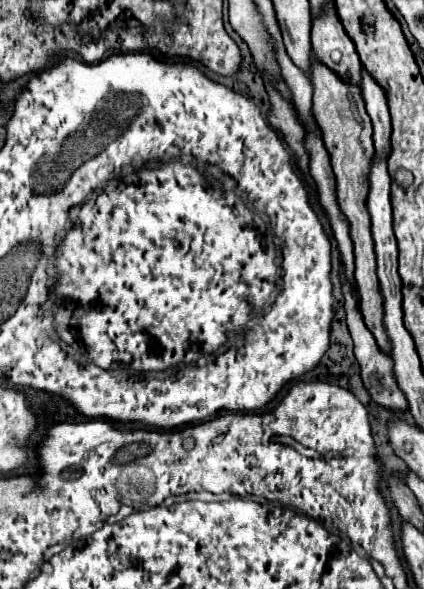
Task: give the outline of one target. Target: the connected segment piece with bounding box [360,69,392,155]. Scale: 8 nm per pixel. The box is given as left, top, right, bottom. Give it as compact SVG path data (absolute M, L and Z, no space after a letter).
M362 69L362 97L366 103L366 111L372 119L374 125L374 147L376 151L382 155L390 153L390 113L388 113L388 105L386 105L386 95L384 89L372 81L372 77L368 77L368 71Z

